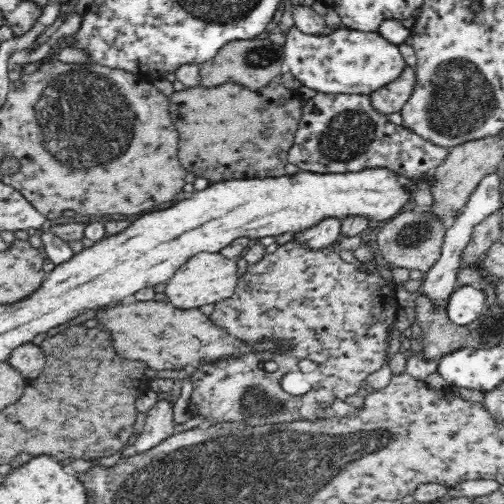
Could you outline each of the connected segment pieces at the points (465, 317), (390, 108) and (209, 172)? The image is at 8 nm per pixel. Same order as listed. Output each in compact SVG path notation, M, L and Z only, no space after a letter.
M464 285L453 291L446 304L448 318L458 326L467 326L480 318L485 308L485 293L476 285Z
M406 65L396 80L369 95L372 107L387 115L399 112L410 99L416 78L414 69Z
M276 79L273 82L270 82L268 86L264 86L264 88L256 92L252 92L252 90L234 83L216 86L216 88L202 88L202 86L200 85L198 87L182 90L181 92L174 91L174 93L169 96L169 99L170 114L172 117L172 121L174 121L175 129L179 134L178 158L187 172L192 172L200 178L210 178L210 182L214 183L218 181L232 180L234 178L276 178L284 176L284 174L286 174L288 152L290 150L290 147L294 144L295 131L298 128L298 122L300 122L300 118L302 118L302 108L304 108L304 102L306 101L302 98L302 95L300 95L299 90L290 90L290 88L286 88L286 86L283 86L279 79Z

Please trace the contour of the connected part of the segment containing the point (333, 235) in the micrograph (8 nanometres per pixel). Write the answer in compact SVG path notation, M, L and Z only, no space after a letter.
M326 217L325 219L314 227L295 233L294 240L300 241L310 249L320 250L330 247L340 238L340 234L343 234L343 227L338 218Z

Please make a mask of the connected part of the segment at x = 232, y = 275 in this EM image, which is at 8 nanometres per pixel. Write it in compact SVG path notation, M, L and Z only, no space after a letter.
M203 252L191 256L166 283L166 300L176 308L188 310L200 308L204 304L215 304L230 298L235 291L239 276L236 271L236 260L222 254Z

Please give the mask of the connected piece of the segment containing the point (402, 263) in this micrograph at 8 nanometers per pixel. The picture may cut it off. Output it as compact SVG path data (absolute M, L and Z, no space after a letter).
M407 208L392 218L383 228L372 233L375 235L375 243L379 246L380 254L388 266L420 270L425 273L437 261L437 258L440 258L448 225L440 218L435 218L431 212L418 213L413 208Z

